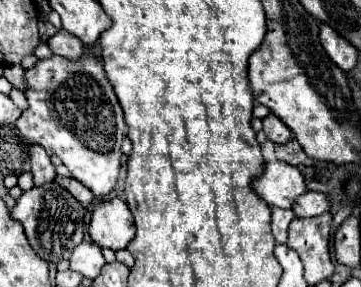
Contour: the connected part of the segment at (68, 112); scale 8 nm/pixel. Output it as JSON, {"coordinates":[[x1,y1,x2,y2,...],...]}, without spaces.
{"coordinates":[[82,53,78,59,52,55,26,69,24,79,28,109,16,121,20,135,28,143,42,145,48,155,60,157,70,175,84,183,96,197,108,195,118,181,126,123,100,57,92,53]]}

